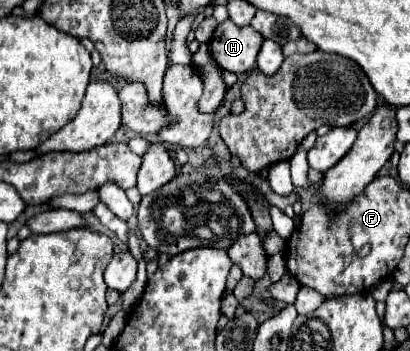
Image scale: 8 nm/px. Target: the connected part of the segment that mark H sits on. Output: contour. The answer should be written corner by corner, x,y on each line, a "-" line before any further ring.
230,19
220,23
210,39
210,55
222,71
248,73
254,67
264,37
252,27
232,25

